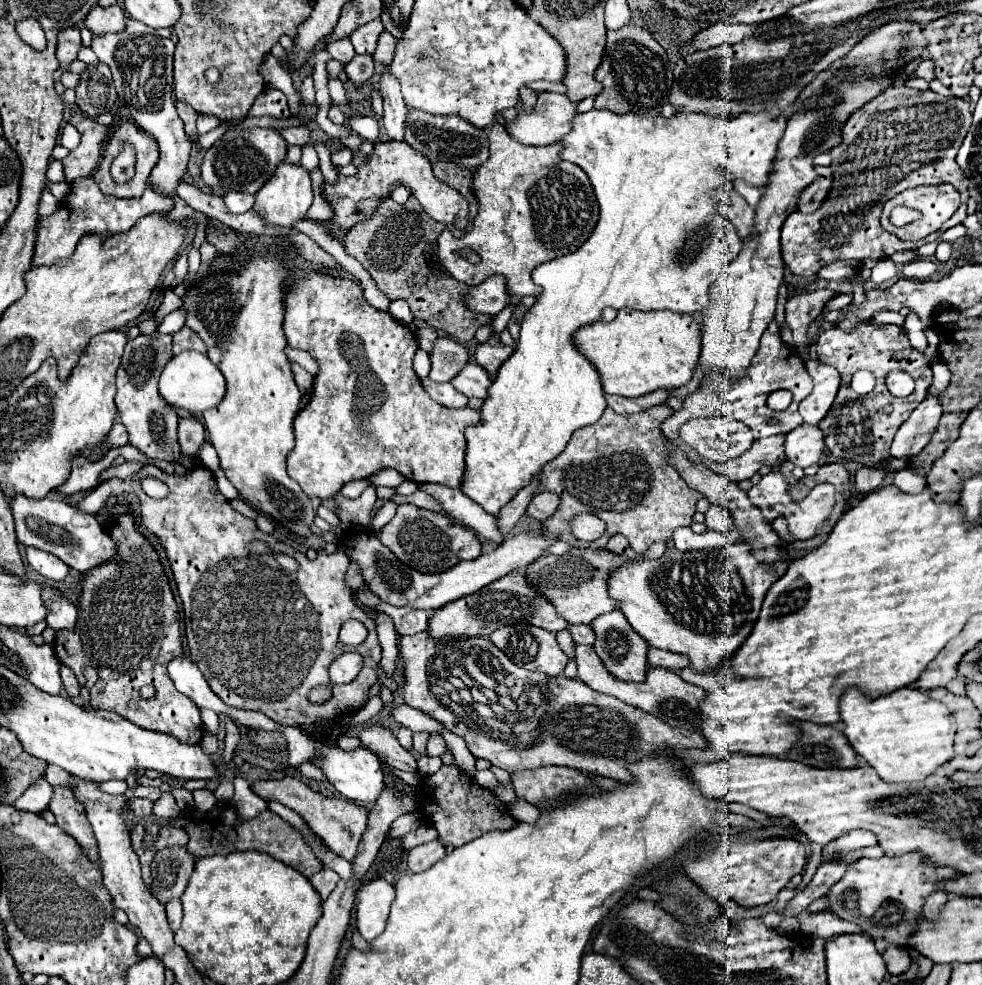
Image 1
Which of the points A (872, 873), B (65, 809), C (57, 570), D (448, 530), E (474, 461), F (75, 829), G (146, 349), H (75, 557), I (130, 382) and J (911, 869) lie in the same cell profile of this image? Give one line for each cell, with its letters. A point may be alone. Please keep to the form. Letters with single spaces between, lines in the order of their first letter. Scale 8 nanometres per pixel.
A J
B F
C
D
E
G I
H

